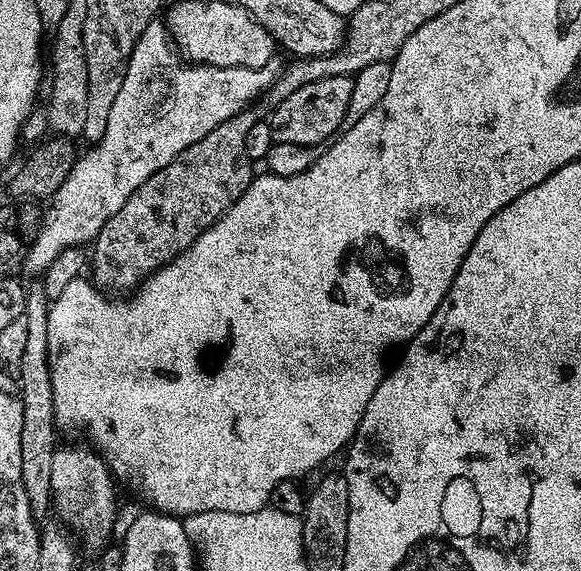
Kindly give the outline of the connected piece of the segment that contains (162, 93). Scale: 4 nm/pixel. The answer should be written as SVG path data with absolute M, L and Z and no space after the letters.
M162 20L150 21L141 31L141 39L133 47L133 55L129 55L129 63L125 71L125 83L121 83L121 91L109 110L109 123L105 126L105 135L100 141L94 142L87 154L80 156L75 162L73 171L61 183L61 187L49 198L49 204L43 213L43 224L39 226L35 242L27 252L25 269L35 275L42 275L66 249L78 249L94 242L95 236L125 207L125 202L149 175L157 175L161 167L173 163L185 147L193 147L197 139L205 139L213 127L221 127L225 119L237 115L242 109L248 108L255 96L266 94L277 76L274 64L260 69L249 67L213 67L185 63L176 44L171 39L171 32Z

